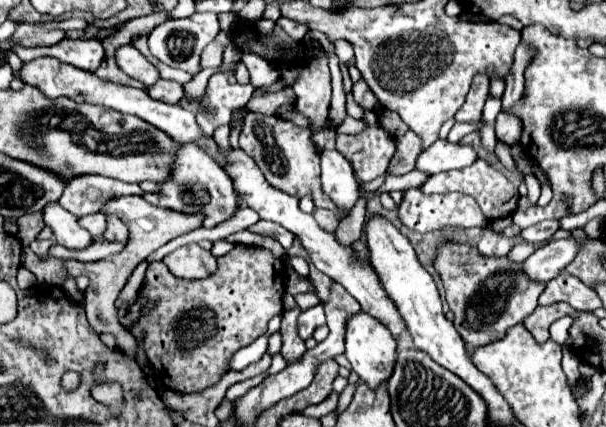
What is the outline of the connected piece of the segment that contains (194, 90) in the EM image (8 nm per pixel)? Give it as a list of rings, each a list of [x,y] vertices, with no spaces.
[[[221,67],[218,68],[206,68],[196,74],[192,80],[184,85],[184,91],[188,98],[200,99],[203,96],[209,78],[221,71]]]

